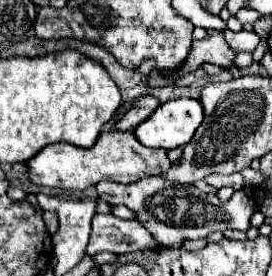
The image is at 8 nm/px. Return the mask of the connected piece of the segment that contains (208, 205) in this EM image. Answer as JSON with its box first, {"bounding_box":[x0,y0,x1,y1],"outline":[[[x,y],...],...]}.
{"bounding_box":[96,177,256,249],"outline":[[[144,177],[130,185],[102,181],[96,185],[96,191],[102,201],[110,205],[126,205],[130,211],[134,211],[136,221],[140,221],[154,235],[158,245],[170,249],[182,247],[186,239],[204,239],[212,231],[248,231],[250,217],[256,211],[252,193],[236,191],[230,201],[222,203],[216,195],[202,193],[194,185],[182,187],[182,183],[170,183],[162,177]]]}

